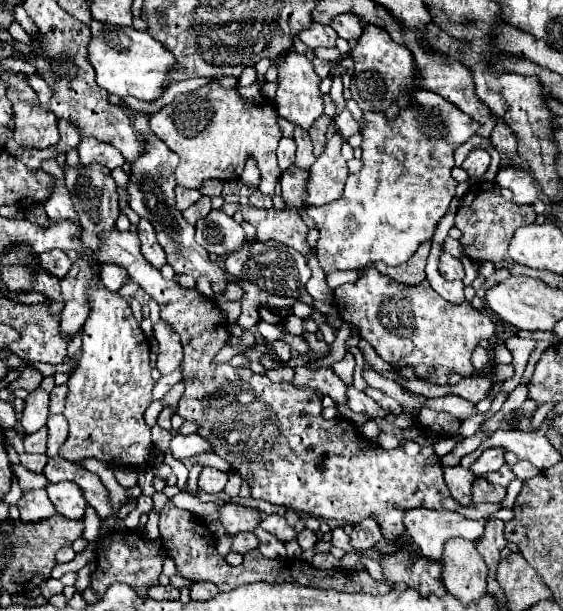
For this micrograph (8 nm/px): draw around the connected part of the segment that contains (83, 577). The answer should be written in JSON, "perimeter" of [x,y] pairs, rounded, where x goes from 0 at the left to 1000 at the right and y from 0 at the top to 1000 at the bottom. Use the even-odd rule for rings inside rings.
{"perimeter":[[[163,918],[163,921],[156,921],[149,931],[142,931],[139,935],[139,948],[135,948],[135,967],[139,971],[146,971],[153,961],[156,961],[156,951],[160,951],[160,941],[163,941],[163,931],[171,928],[171,918]]]}

